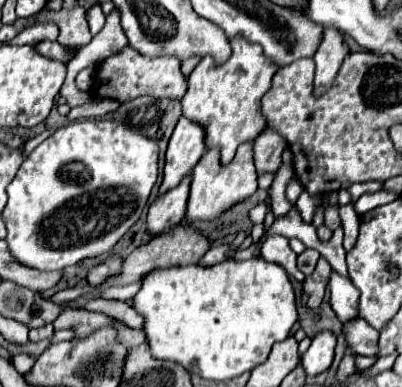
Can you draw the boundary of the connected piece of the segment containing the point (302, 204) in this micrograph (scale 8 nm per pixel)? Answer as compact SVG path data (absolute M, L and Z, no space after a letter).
M305 190L301 192L299 200L295 202L295 208L297 208L297 212L301 214L301 220L303 220L303 222L311 222L311 218L313 218L313 212L315 212L317 204L321 204L321 196L313 198L313 196L309 196Z

